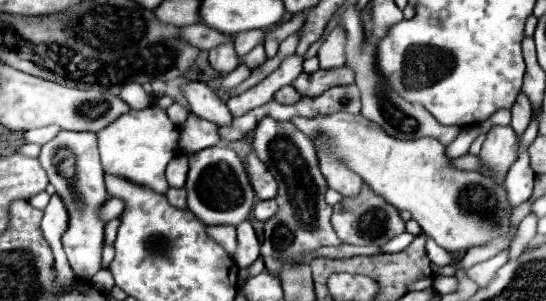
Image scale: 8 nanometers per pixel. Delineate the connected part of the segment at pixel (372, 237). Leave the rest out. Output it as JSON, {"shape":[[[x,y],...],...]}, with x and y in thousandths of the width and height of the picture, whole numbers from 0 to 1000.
{"shape":[[[667,625],[663,651],[630,658],[619,678],[612,678],[608,751],[612,751],[612,764],[615,764],[615,777],[626,804],[634,804],[634,811],[652,811],[656,804],[659,817],[674,817],[674,811],[703,817],[722,784],[744,771],[744,738],[736,731],[733,704],[722,684],[707,678],[707,664],[700,664],[700,651],[692,651],[678,625]]]}

